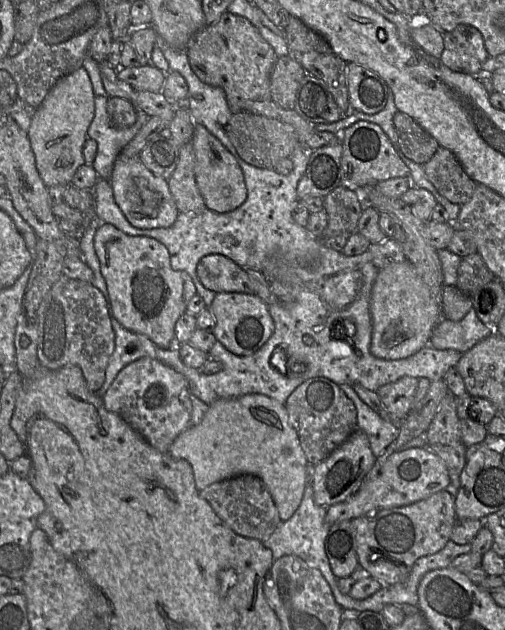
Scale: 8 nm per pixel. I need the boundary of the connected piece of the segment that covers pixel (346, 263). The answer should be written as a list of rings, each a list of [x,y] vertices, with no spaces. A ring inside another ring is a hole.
[[[159,35],[157,47],[161,49],[170,69],[178,72],[188,85],[185,102],[173,104],[182,108],[188,107],[194,124],[204,125],[236,158],[244,175],[247,198],[242,205],[229,212],[218,213],[205,208],[201,212],[179,213],[176,221],[169,227],[139,229],[132,226],[115,202],[113,189],[108,180],[116,158],[136,136],[149,116],[137,109],[137,120],[131,127],[116,129],[110,123],[108,116],[107,97],[95,97],[94,118],[87,135],[97,142],[97,154],[92,166],[99,179],[92,189],[93,206],[82,213],[79,246],[84,261],[94,274],[93,285],[105,296],[115,333],[115,347],[106,368],[105,381],[95,393],[103,396],[119,371],[142,357],[156,359],[184,375],[188,380],[192,397],[197,397],[208,405],[218,399],[236,398],[253,393],[269,396],[284,404],[300,384],[314,377],[326,377],[338,385],[359,383],[374,392],[381,386],[405,376],[427,378],[430,381],[442,380],[451,367],[456,367],[463,353],[455,349],[439,350],[428,344],[415,354],[402,359],[386,360],[371,354],[370,298],[379,269],[373,264],[368,250],[356,256],[346,256],[341,251],[326,246],[321,238],[293,220],[293,211],[299,202],[297,185],[306,170],[313,149],[299,142],[290,156],[293,169],[287,175],[279,174],[274,169],[258,168],[248,164],[238,155],[228,137],[226,126],[232,112],[223,89],[208,85],[198,78],[190,66],[185,50],[170,47]],[[101,222],[112,224],[130,236],[148,236],[164,244],[170,254],[171,267],[190,275],[199,296],[204,297],[207,307],[217,293],[202,285],[196,267],[200,259],[208,254],[221,254],[243,268],[258,270],[263,269],[263,262],[267,258],[277,253],[283,254],[286,261],[290,263],[288,283],[284,284],[290,286],[293,298],[287,303],[278,302],[269,305],[269,312],[274,321],[274,332],[256,352],[239,356],[216,341],[209,351],[209,357],[220,361],[223,368],[216,374],[207,375],[200,369],[184,364],[177,345],[167,349],[161,348],[148,336],[126,329],[115,318],[111,311],[106,281],[94,249],[95,230]],[[341,321],[338,328],[339,336],[337,336],[334,329]],[[346,323],[351,326],[349,331],[343,331],[346,335],[342,335],[341,326]],[[286,357],[301,361],[305,365],[304,372],[300,375],[291,375],[281,371],[282,367],[288,365]]]

